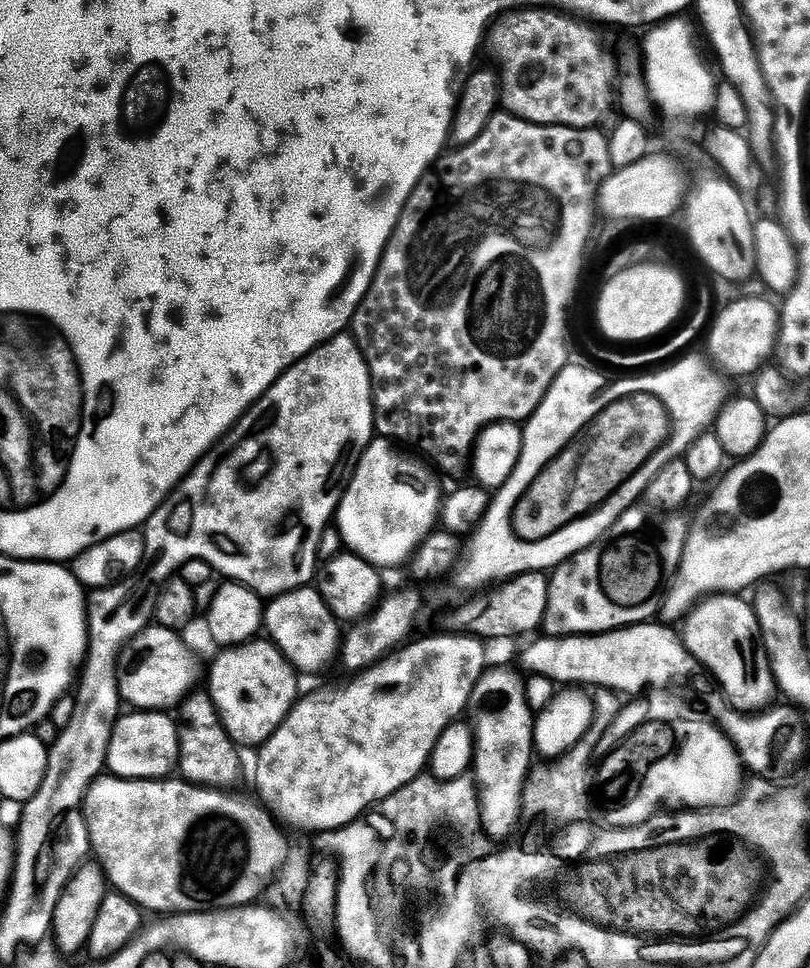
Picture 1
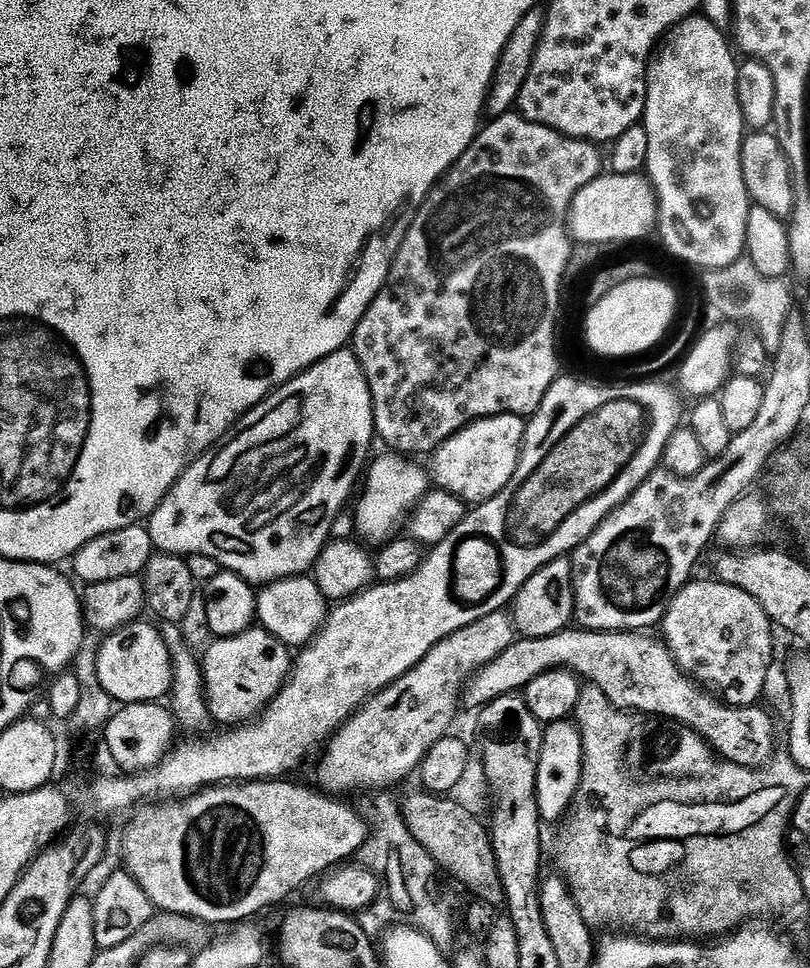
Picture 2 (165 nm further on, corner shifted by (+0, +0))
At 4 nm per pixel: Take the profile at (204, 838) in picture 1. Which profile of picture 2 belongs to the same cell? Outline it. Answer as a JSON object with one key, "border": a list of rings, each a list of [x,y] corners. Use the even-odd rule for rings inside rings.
{"border":[[[232,802],[212,804],[192,820],[178,852],[182,852],[182,876],[186,886],[194,898],[200,900],[200,908],[204,906],[212,912],[224,912],[244,902],[260,882],[268,864],[268,844],[260,822],[250,810]]]}

